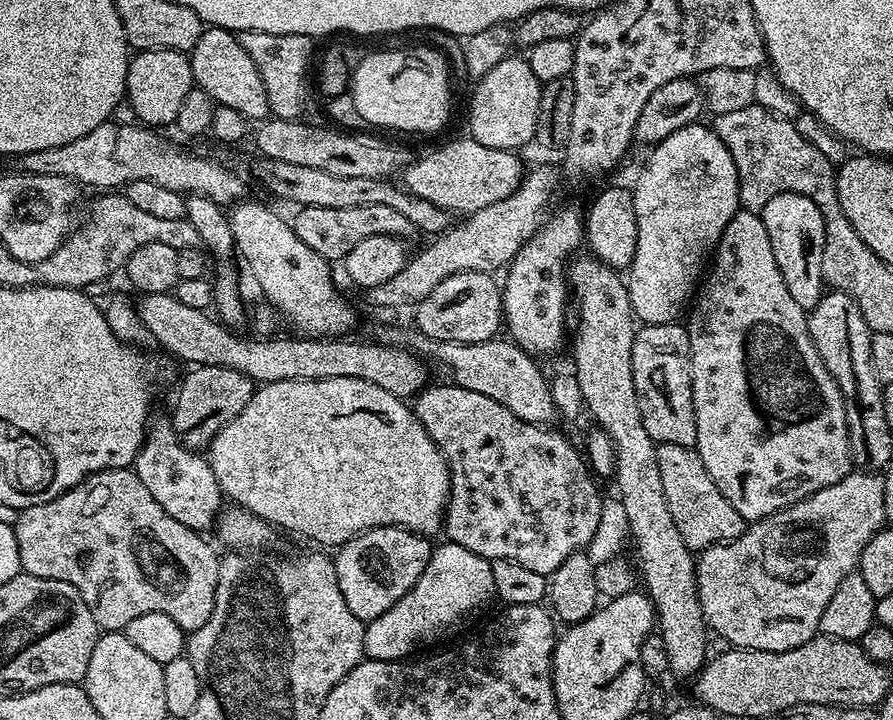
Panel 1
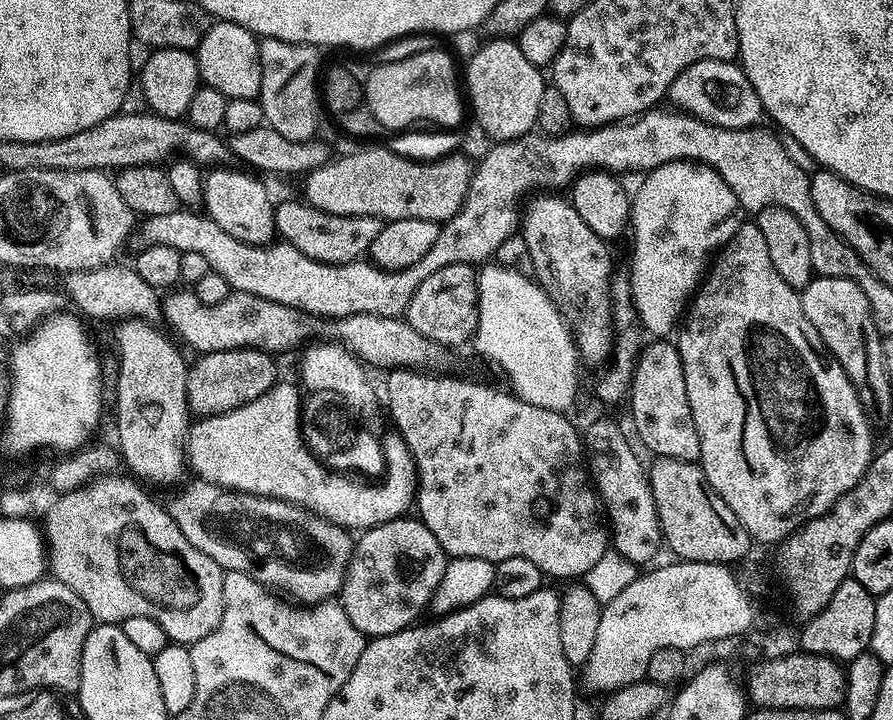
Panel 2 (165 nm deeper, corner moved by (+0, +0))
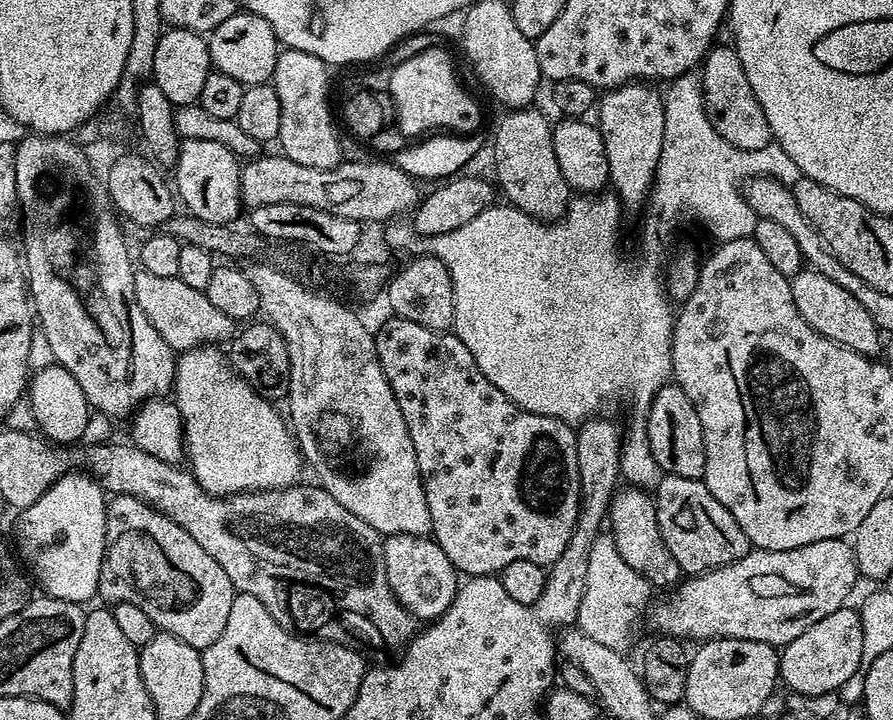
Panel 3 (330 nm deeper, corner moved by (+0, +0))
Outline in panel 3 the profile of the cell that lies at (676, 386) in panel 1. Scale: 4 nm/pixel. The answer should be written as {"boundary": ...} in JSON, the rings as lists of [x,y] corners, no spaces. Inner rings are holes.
{"boundary":[[[676,383],[664,384],[658,394],[654,394],[652,405],[646,409],[644,432],[648,435],[648,445],[661,473],[691,480],[704,479],[706,446],[702,438],[702,422],[698,422],[698,414],[690,398],[686,398]]]}

